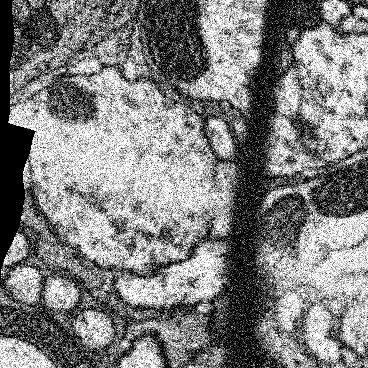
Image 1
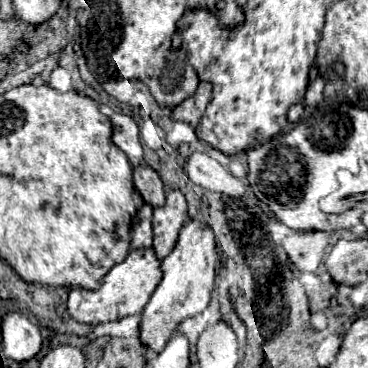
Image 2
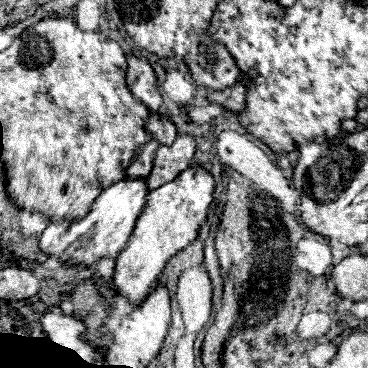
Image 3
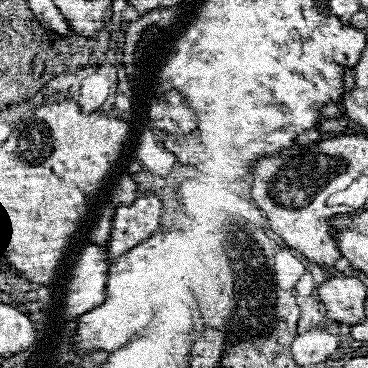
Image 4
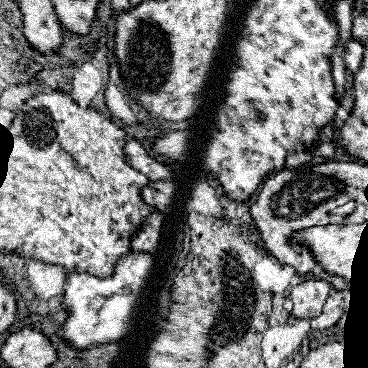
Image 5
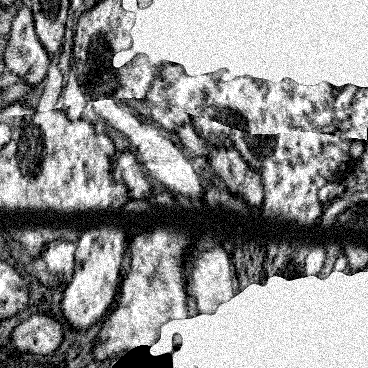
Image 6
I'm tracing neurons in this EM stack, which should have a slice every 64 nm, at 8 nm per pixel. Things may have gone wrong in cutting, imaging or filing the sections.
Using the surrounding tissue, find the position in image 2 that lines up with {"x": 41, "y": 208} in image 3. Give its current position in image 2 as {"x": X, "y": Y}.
{"x": 53, "y": 281}

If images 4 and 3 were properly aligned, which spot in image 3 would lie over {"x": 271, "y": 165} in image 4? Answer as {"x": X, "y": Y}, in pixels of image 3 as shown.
{"x": 318, "y": 153}

